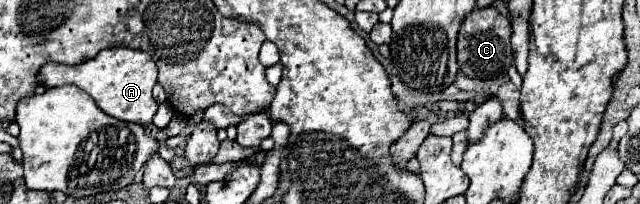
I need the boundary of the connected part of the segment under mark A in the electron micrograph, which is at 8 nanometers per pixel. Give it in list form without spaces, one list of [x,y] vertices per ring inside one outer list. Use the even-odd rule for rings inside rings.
[[[128,47],[104,49],[94,59],[84,61],[80,65],[46,63],[38,73],[38,83],[44,87],[76,85],[84,89],[104,113],[120,121],[148,125],[158,109],[158,103],[152,97],[152,87],[156,85],[156,63],[148,53],[134,51]]]

